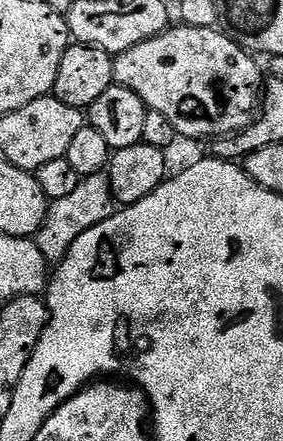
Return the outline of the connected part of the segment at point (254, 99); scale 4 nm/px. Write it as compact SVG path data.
M175 26L114 56L116 84L133 89L133 93L141 97L148 109L165 113L165 118L173 121L176 136L214 141L223 135L235 135L238 131L244 131L255 121L256 112L261 107L261 92L265 87L265 75L259 72L259 67L255 64L256 56L244 51L230 34L222 35L215 27L197 29Z

